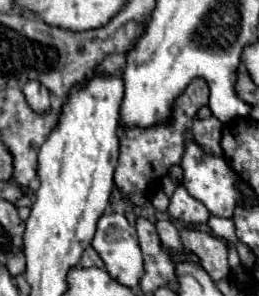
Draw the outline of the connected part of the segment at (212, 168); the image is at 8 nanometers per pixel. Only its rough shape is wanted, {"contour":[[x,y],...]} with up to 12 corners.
{"contour":[[187,143],[183,185],[211,215],[243,203],[225,159]]}

